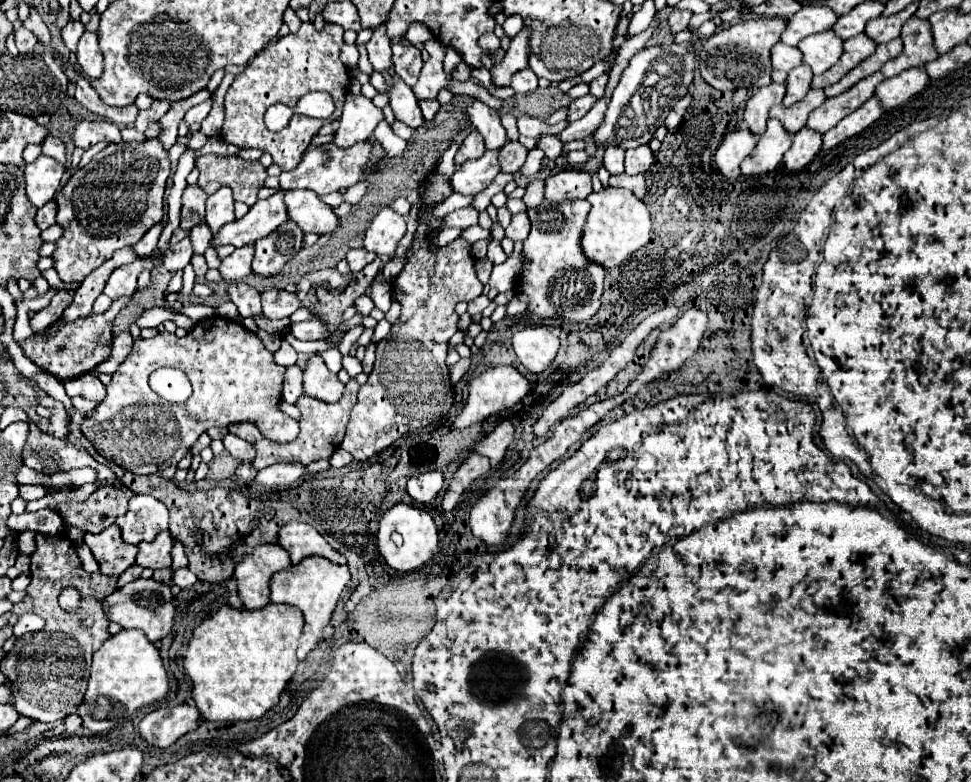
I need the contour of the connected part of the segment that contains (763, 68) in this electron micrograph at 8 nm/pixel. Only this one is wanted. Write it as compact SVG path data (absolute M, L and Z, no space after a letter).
M748 19L720 33L714 33L708 41L702 41L702 49L698 49L698 69L708 85L720 91L734 91L738 87L758 89L762 85L770 85L770 47L780 41L780 35L786 29L784 19Z

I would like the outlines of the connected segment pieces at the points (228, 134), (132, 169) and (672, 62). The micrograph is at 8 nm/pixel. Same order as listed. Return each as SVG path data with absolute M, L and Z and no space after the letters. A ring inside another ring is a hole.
M302 23L298 33L290 33L286 37L280 37L276 41L270 41L262 53L258 53L250 65L234 79L230 85L226 99L224 99L224 127L222 127L222 139L226 143L232 143L242 149L262 149L274 157L274 163L282 171L292 171L296 165L300 165L304 151L308 149L312 137L318 133L318 129L324 123L336 121L342 115L342 107L348 95L350 85L350 73L348 67L340 61L340 47L344 45L344 29L334 23L326 23L322 31L314 29L314 23ZM310 91L326 91L334 99L334 113L330 119L314 119L306 115L292 115L290 123L278 131L272 133L264 125L264 113L274 103L284 103L288 107L294 107L300 97L304 97Z
M148 139L142 143L108 145L86 167L76 171L56 197L58 205L56 221L58 225L64 227L64 235L56 241L56 251L52 257L54 257L54 269L58 271L60 279L64 283L80 283L106 259L110 259L114 251L138 243L150 227L162 223L164 217L162 199L168 175L170 175L170 161L166 149L158 139Z
M694 41L690 43L672 43L670 53L656 45L640 49L624 69L618 87L612 93L610 105L604 113L604 121L600 127L590 135L596 147L638 147L650 143L654 131L664 123L672 105L676 105L682 97L690 93L694 81L694 65L696 51Z

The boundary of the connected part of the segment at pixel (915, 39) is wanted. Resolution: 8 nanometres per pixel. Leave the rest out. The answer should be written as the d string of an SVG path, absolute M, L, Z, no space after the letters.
M910 17L902 27L900 39L904 43L904 51L896 59L890 59L886 65L882 65L880 73L884 77L894 77L910 67L922 67L938 57L932 47L932 33L928 21Z

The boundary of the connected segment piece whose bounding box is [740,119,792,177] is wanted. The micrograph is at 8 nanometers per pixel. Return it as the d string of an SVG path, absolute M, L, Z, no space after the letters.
M768 119L766 133L760 137L754 151L742 161L742 177L760 177L774 171L780 165L782 155L790 149L790 145L792 135L782 129L780 121Z

